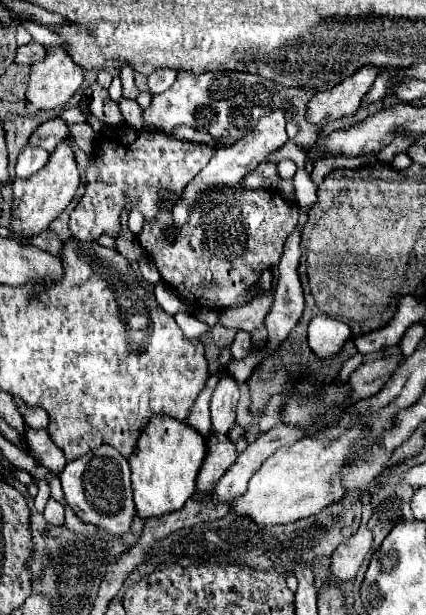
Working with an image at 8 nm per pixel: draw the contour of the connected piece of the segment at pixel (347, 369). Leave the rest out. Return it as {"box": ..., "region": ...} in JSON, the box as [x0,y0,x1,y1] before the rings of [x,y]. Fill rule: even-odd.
{"box":[338,353,364,380],"region":[[[356,353],[353,357],[349,358],[342,366],[338,375],[338,380],[348,380],[349,376],[354,372],[363,362],[364,355]]]}

